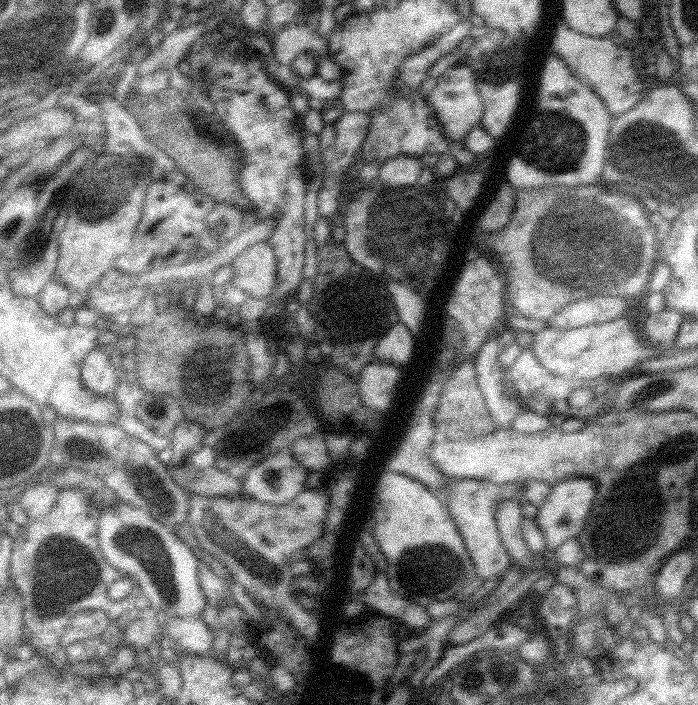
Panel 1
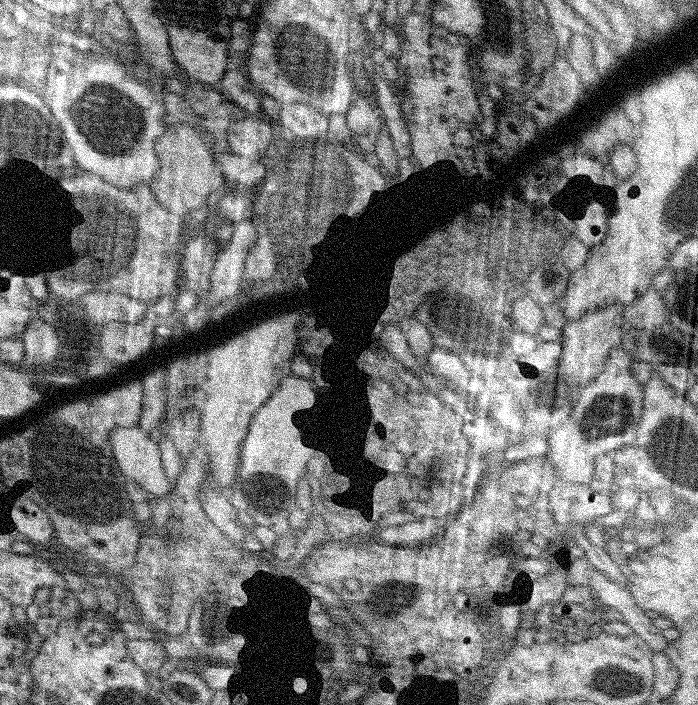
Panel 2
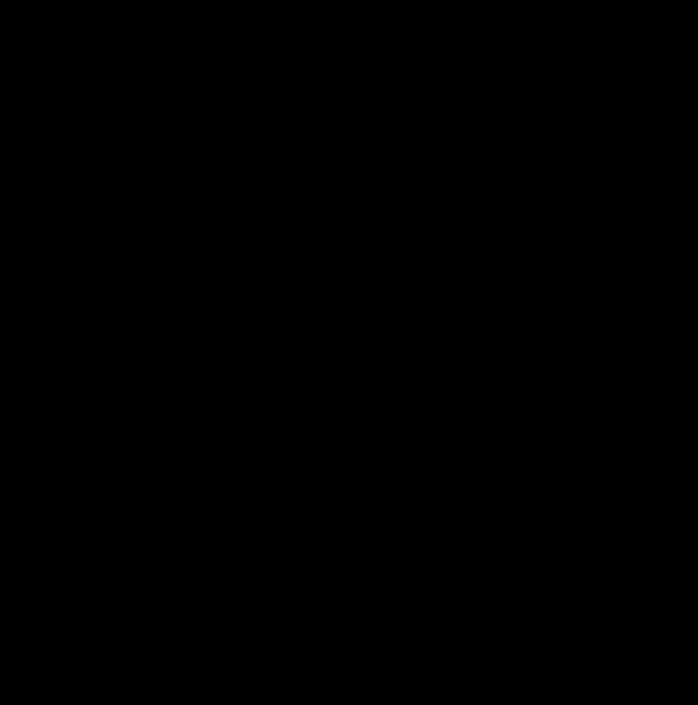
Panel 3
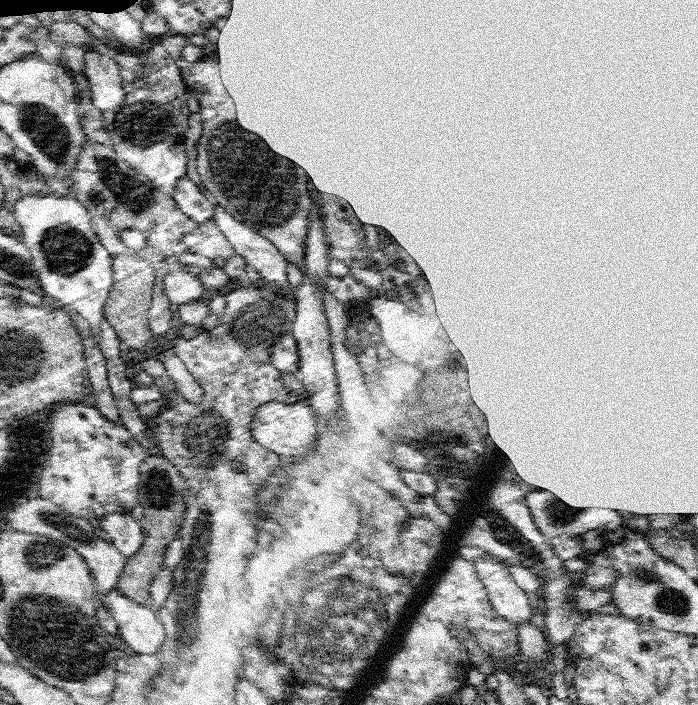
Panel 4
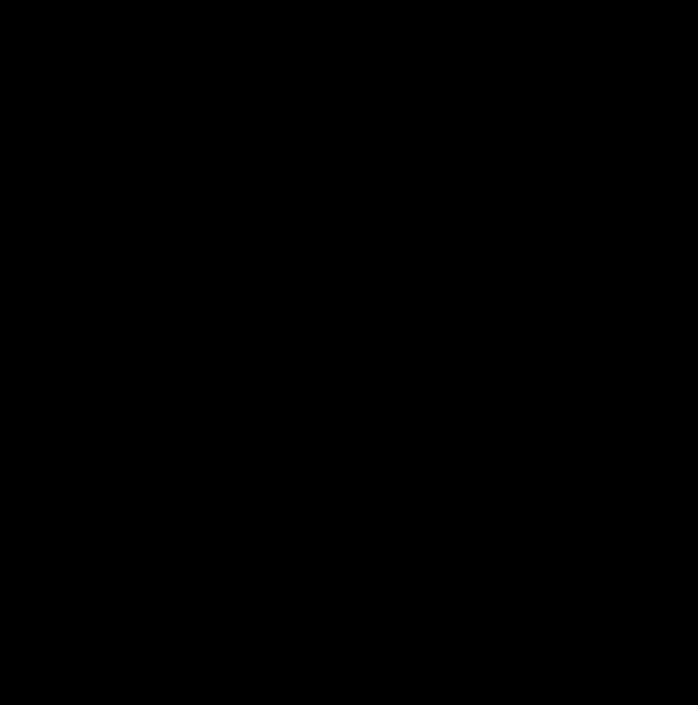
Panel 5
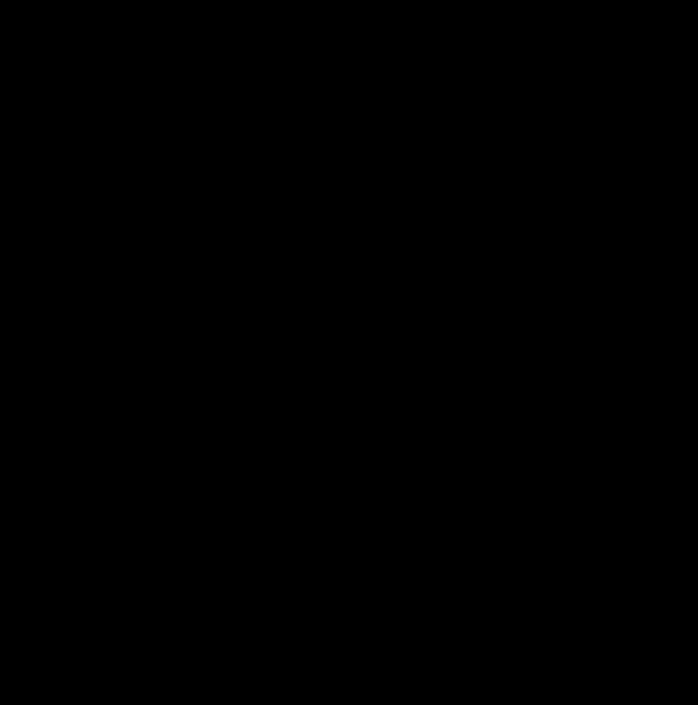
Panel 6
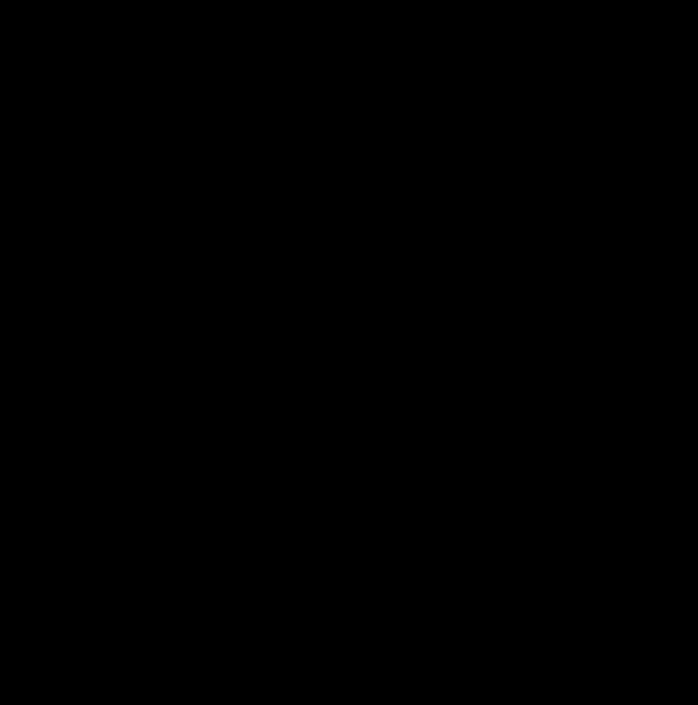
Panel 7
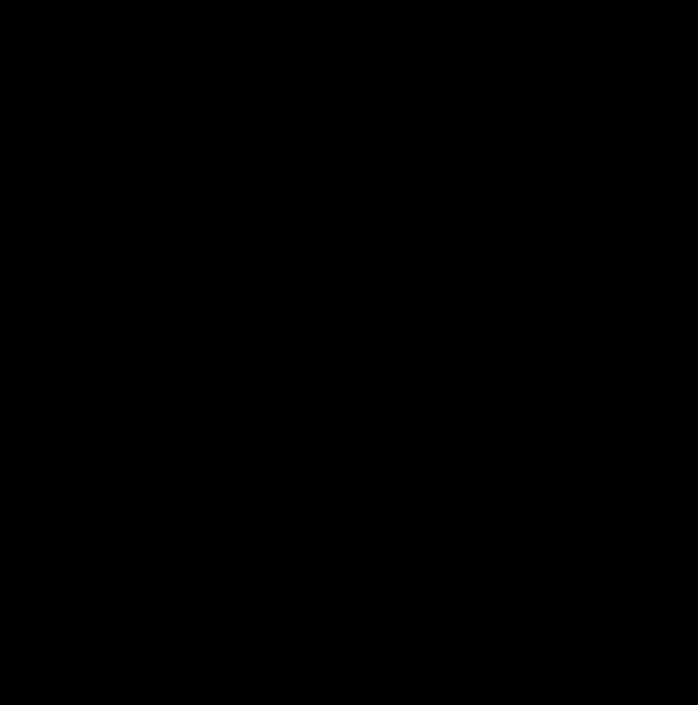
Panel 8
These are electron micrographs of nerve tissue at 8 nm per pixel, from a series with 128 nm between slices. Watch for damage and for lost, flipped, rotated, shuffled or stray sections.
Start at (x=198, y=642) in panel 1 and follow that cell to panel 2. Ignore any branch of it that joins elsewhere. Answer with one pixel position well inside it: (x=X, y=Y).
(x=572, y=502)

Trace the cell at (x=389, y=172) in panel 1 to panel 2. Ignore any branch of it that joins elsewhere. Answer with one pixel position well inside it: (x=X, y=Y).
(x=307, y=123)

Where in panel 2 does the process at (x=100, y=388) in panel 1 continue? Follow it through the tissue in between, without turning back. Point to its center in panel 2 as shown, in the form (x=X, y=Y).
(x=591, y=219)

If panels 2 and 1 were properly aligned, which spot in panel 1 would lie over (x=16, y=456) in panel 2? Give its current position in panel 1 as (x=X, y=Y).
(x=682, y=500)

